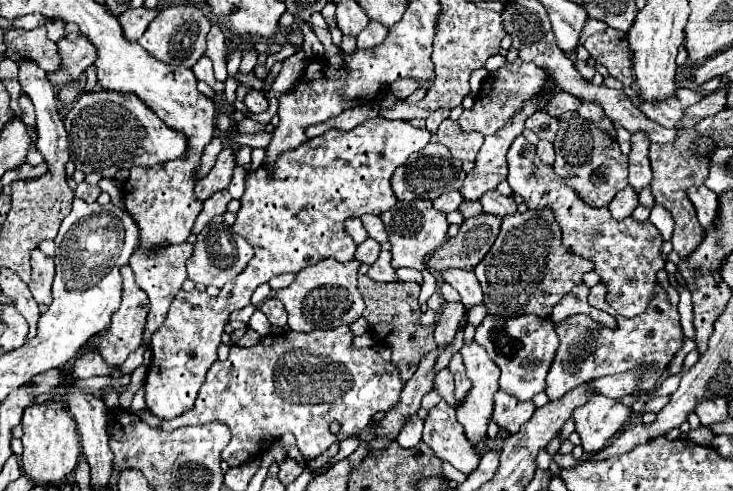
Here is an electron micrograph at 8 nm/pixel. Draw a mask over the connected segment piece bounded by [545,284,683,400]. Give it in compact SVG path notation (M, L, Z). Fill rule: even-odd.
M597 284L589 292L589 304L609 312L617 320L617 330L609 330L605 326L599 326L591 320L589 314L573 314L565 318L563 322L555 324L555 332L559 336L559 352L555 354L555 360L551 364L551 372L547 374L547 396L549 400L555 400L563 394L567 394L571 388L609 374L625 372L627 368L637 368L639 364L659 364L659 368L665 368L673 354L683 344L683 332L679 324L679 312L675 306L669 304L665 290L659 286L659 292L655 292L649 310L635 318L623 318L619 316L607 302L605 302L605 288L603 284Z

